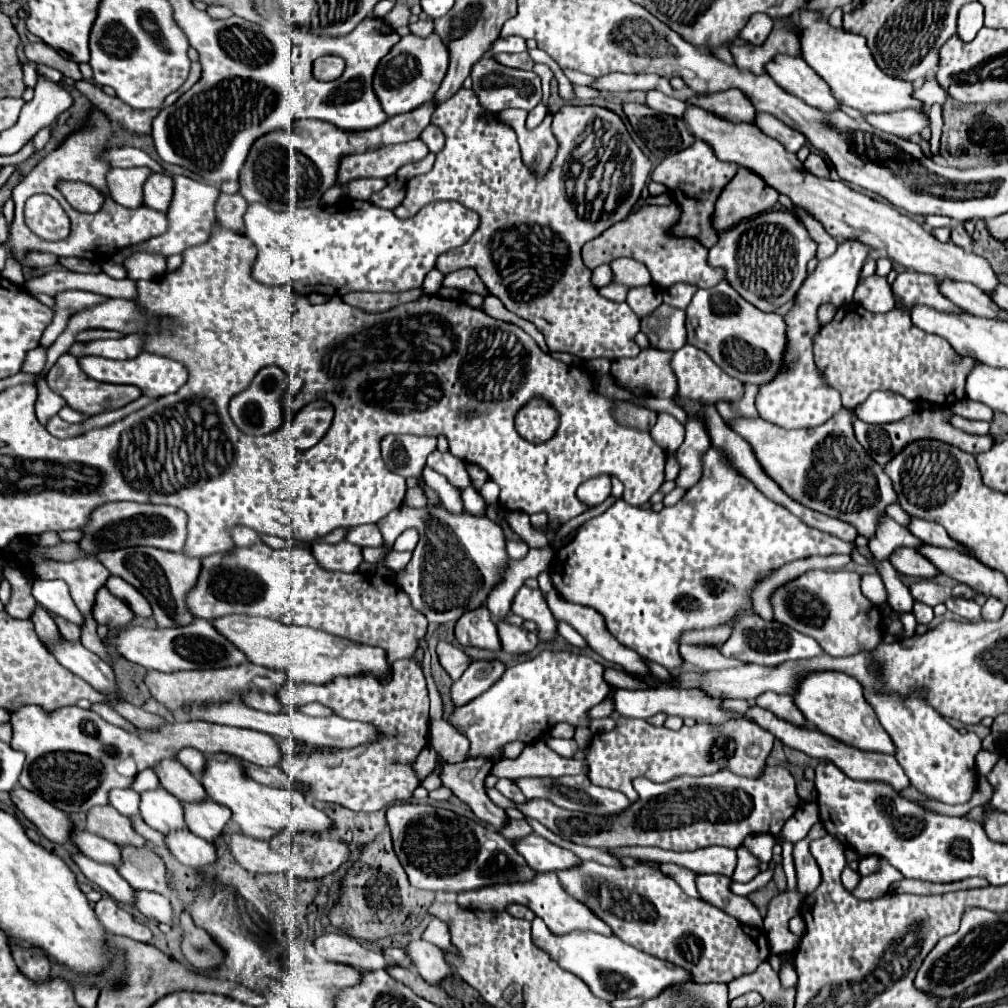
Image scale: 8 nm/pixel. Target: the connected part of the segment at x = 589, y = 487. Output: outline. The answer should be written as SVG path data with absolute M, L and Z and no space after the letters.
M598 476L598 478L584 482L578 488L578 498L584 506L594 508L594 506L602 504L610 496L610 492L612 492L612 486L610 486L610 482L606 482L606 476Z

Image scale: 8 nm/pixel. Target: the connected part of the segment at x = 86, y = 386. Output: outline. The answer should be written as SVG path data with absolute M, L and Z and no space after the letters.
M64 352L56 364L50 368L50 378L46 374L46 382L48 386L60 394L66 404L74 410L78 410L80 414L84 416L94 416L94 414L100 414L100 412L106 412L106 410L116 410L116 408L122 408L126 406L128 402L134 402L136 398L142 396L142 390L138 386L118 386L118 384L104 384L104 382L96 382L96 380L90 380L80 368L78 368L78 358L72 356L70 352Z

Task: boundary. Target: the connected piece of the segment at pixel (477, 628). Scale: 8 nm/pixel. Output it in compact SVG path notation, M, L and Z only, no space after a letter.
M486 606L476 608L474 612L466 612L466 616L462 616L456 622L456 640L462 646L492 650L492 652L502 650L496 624L492 622Z

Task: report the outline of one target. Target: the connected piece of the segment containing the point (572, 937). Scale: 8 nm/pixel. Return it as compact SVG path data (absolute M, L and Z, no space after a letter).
M540 918L532 920L532 936L534 942L542 950L550 952L550 956L554 956L554 960L558 960L562 968L582 978L590 986L592 994L606 1002L618 998L652 1000L674 984L692 982L692 976L686 968L680 968L666 960L658 960L646 952L640 952L638 948L622 942L618 936L602 936L594 932L572 932L566 936L554 936Z

